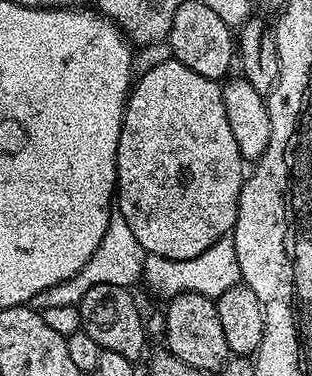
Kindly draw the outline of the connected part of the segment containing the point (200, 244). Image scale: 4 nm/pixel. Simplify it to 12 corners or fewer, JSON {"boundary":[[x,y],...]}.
{"boundary":[[137,76],[116,210],[147,255],[234,230],[244,160],[222,87]]}

